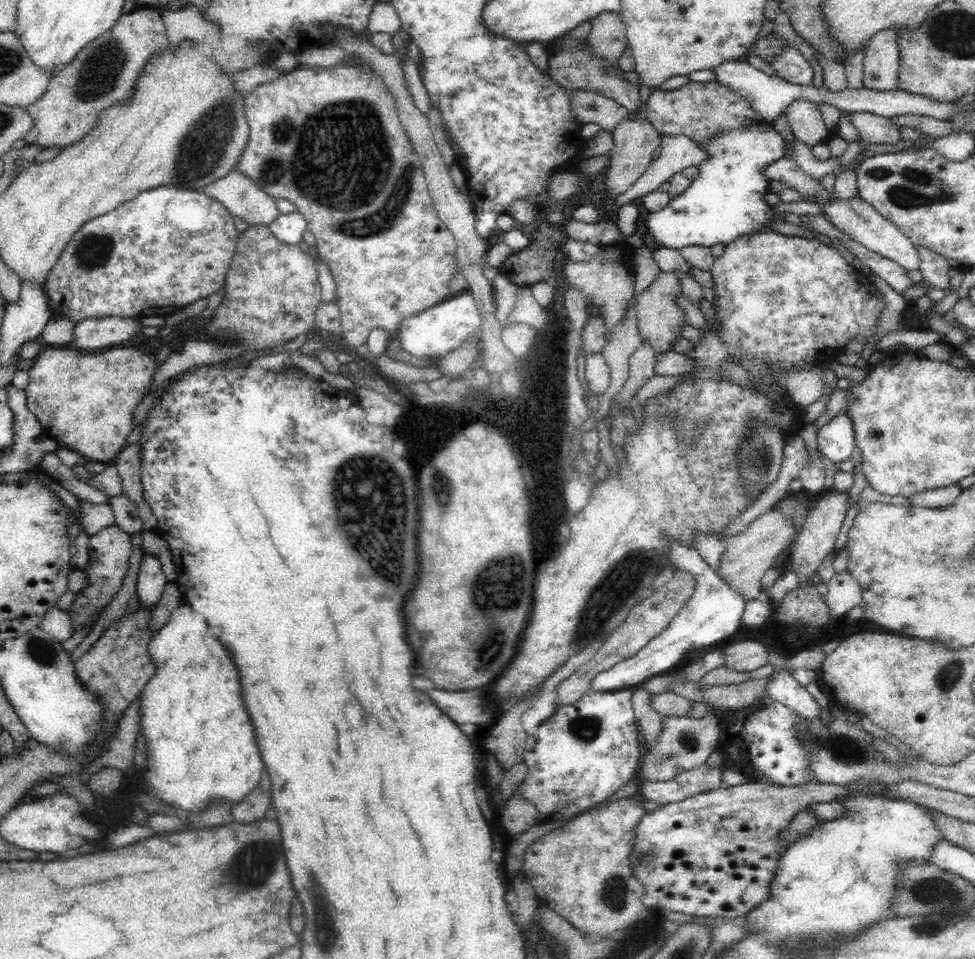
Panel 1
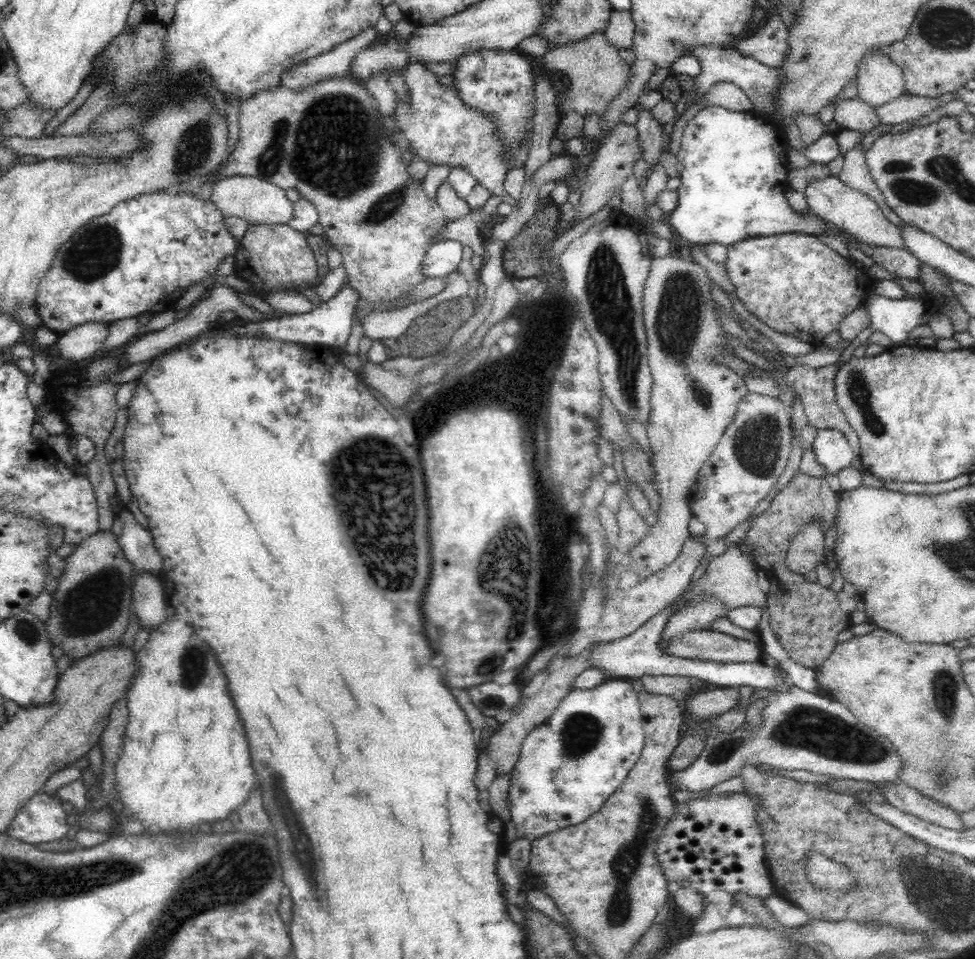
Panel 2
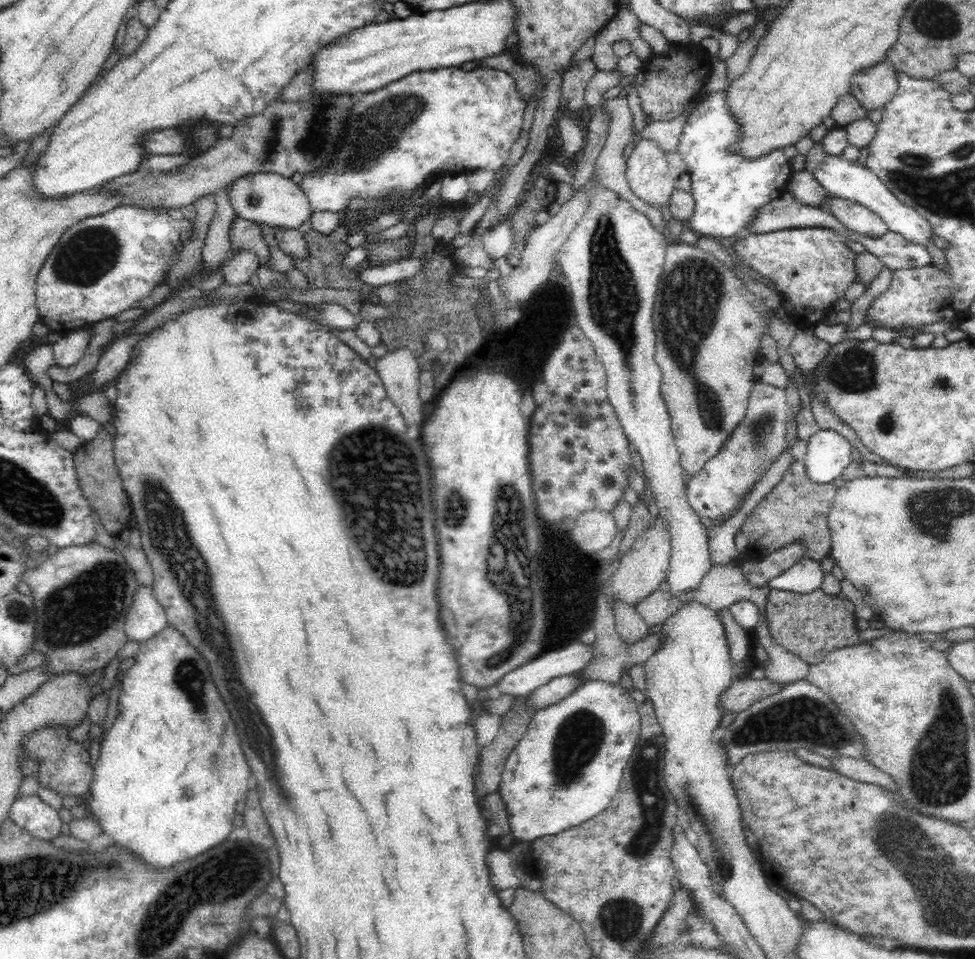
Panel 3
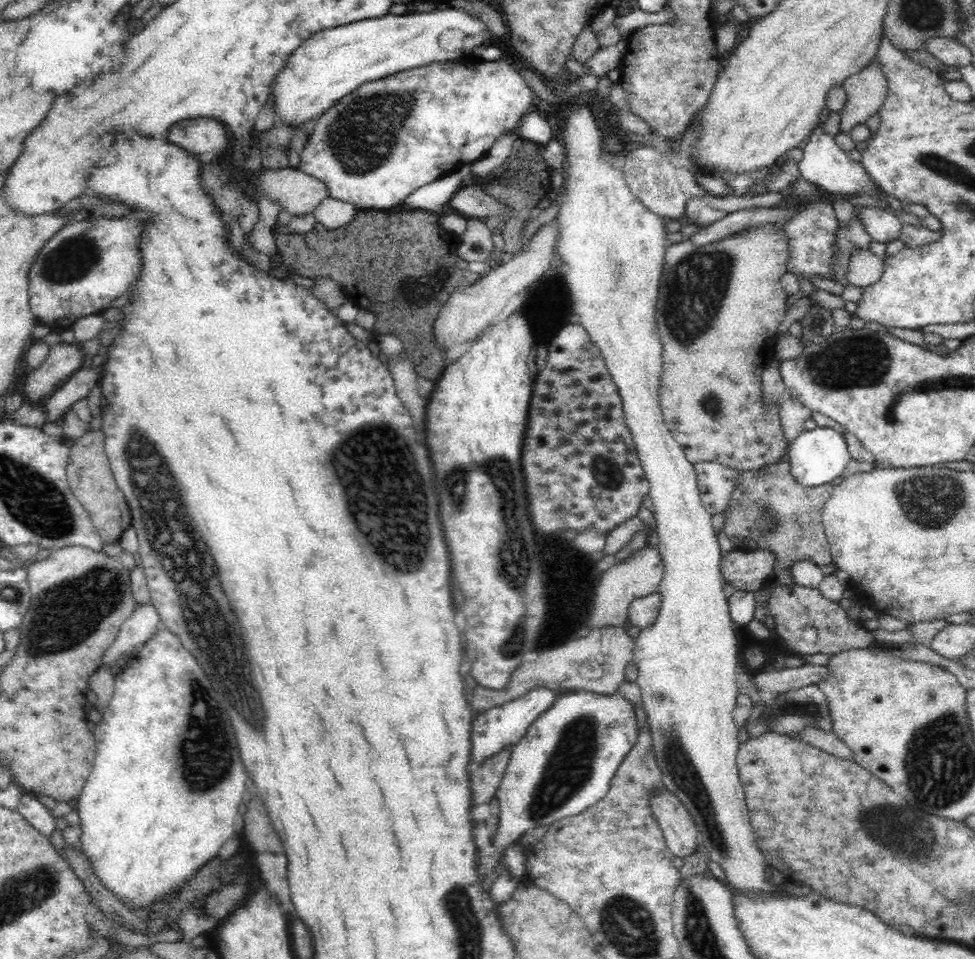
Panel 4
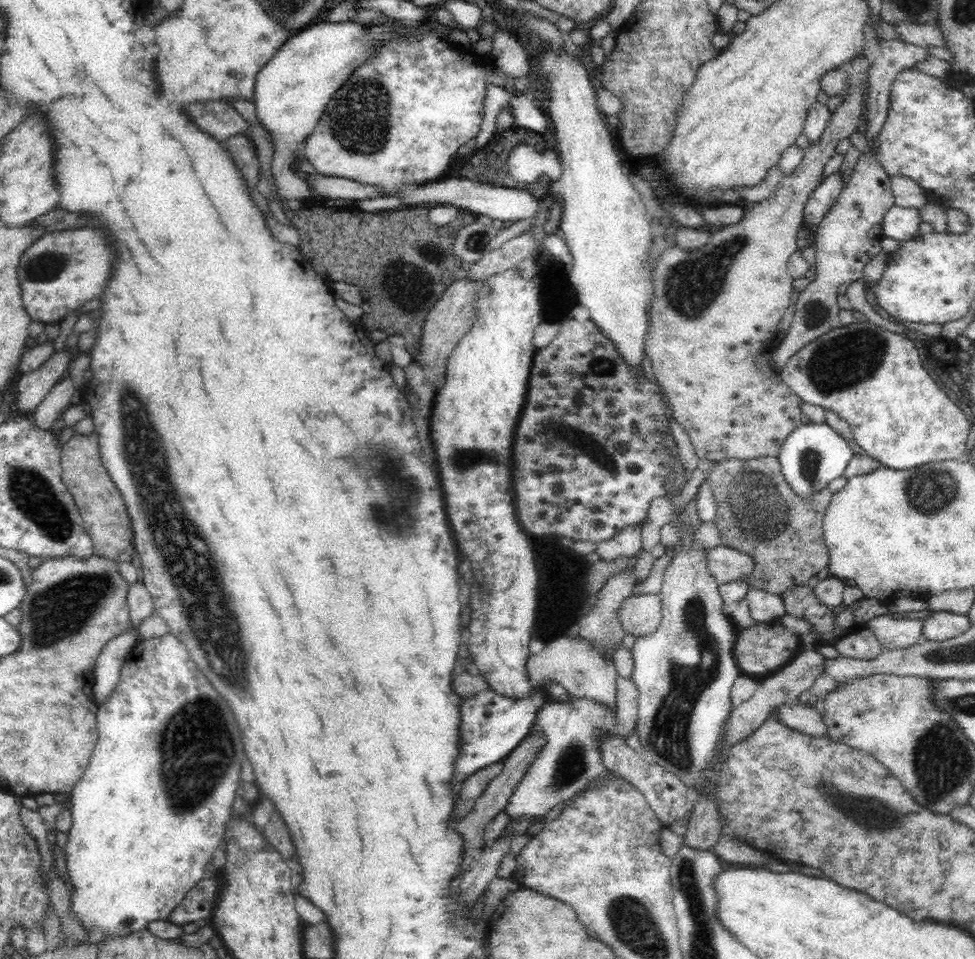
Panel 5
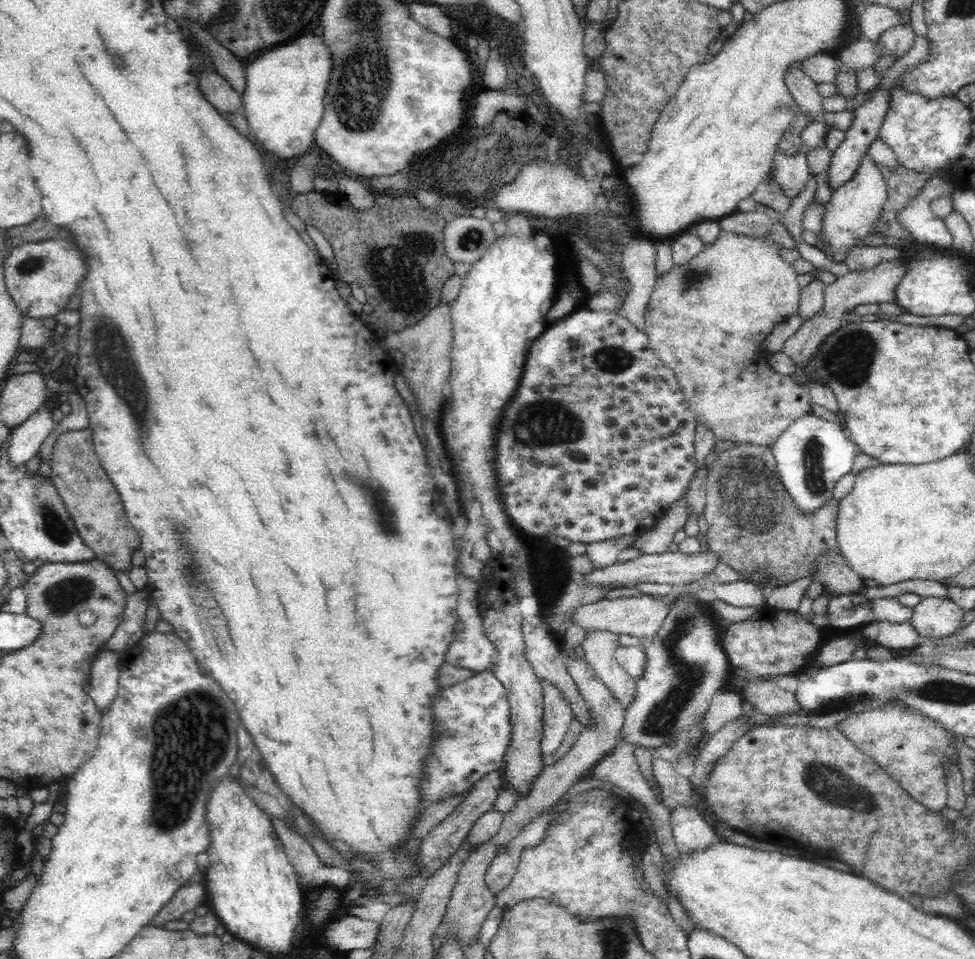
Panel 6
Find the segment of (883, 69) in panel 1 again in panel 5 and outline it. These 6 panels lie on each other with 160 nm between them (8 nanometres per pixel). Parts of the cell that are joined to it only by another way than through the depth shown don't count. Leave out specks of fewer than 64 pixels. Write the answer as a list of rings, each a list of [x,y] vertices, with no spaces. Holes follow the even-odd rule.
[[[865,34],[862,47],[863,52],[860,57],[856,57],[851,62],[852,71],[845,74],[846,92],[844,98],[841,100],[841,104],[837,107],[836,112],[831,114],[830,122],[828,122],[828,126],[824,129],[821,141],[804,149],[805,156],[798,165],[798,168],[790,175],[786,175],[777,184],[773,195],[762,202],[753,204],[753,206],[743,214],[740,222],[729,227],[714,229],[711,232],[708,244],[705,246],[698,248],[696,251],[684,251],[677,245],[672,245],[662,252],[662,255],[660,255],[660,258],[655,264],[655,269],[653,270],[655,297],[651,301],[650,308],[647,309],[649,324],[647,325],[647,333],[645,336],[646,362],[649,363],[651,374],[657,377],[658,384],[661,384],[662,388],[665,389],[666,399],[669,400],[670,408],[672,409],[672,416],[688,435],[699,461],[712,461],[712,463],[718,464],[719,461],[724,460],[748,461],[760,457],[777,458],[783,441],[785,441],[786,437],[804,420],[800,409],[798,409],[801,403],[800,397],[795,395],[794,392],[786,386],[785,381],[776,375],[769,366],[771,354],[774,348],[776,348],[776,345],[773,343],[773,335],[777,329],[776,326],[778,326],[778,322],[782,320],[782,316],[784,316],[786,309],[790,306],[790,298],[792,298],[793,277],[790,276],[787,262],[794,252],[800,250],[797,246],[797,238],[799,228],[802,225],[802,212],[814,189],[818,188],[818,185],[823,181],[824,176],[822,172],[824,172],[824,166],[826,166],[828,160],[835,155],[835,148],[839,140],[850,138],[850,136],[858,130],[858,122],[860,122],[862,116],[864,116],[863,110],[867,109],[869,68],[871,68],[872,62],[880,56],[879,40],[880,39],[876,36],[866,36]]]

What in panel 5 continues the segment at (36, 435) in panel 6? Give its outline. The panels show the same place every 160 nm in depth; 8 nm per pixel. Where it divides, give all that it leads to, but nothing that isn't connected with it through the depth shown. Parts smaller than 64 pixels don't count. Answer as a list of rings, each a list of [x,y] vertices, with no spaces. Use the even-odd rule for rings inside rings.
[[[71,377],[53,385],[44,400],[33,410],[36,430],[48,431],[54,421],[62,418],[62,414],[71,406],[71,398],[76,389]]]

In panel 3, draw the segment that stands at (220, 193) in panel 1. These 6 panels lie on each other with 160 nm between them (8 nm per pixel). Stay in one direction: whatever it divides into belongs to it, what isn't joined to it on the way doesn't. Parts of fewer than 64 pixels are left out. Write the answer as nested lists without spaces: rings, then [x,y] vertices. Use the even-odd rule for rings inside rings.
[[[254,173],[241,176],[226,187],[226,193],[236,216],[258,225],[298,229],[303,222],[310,219],[308,197],[304,196],[301,186],[294,184],[292,179],[276,173]]]

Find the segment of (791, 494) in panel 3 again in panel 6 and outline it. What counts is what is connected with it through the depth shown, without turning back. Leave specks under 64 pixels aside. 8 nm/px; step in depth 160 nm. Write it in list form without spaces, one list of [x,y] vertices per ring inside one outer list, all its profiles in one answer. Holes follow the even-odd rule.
[[[735,446],[718,453],[712,469],[707,475],[703,511],[708,522],[706,547],[738,572],[744,582],[763,590],[790,586],[810,576],[818,557],[836,546],[838,501],[852,491],[852,474],[838,479],[833,498],[814,513],[804,513],[783,486],[771,448]]]

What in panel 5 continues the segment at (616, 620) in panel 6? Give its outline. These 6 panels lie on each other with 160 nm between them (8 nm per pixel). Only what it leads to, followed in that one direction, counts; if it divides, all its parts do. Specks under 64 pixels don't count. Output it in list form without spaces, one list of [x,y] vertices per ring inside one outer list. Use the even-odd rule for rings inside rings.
[[[660,594],[632,595],[619,604],[616,613],[624,630],[634,636],[648,636],[658,628],[662,618]]]

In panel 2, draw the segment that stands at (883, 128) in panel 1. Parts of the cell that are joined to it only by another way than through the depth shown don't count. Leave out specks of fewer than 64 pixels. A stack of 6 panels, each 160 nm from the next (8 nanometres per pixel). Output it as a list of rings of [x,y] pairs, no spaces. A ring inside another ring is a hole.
[[[859,97],[844,100],[844,102],[838,104],[836,106],[834,121],[842,129],[864,134],[877,130],[881,125],[876,108],[863,102]]]

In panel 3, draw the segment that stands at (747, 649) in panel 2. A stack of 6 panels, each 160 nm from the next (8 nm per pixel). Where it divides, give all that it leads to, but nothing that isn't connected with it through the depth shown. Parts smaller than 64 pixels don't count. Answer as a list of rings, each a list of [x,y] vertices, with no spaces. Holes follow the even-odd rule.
[[[601,592],[598,600],[595,602],[593,628],[595,628],[596,634],[593,642],[593,661],[578,673],[578,675],[586,681],[603,680],[604,682],[619,682],[620,674],[624,674],[626,670],[629,670],[630,667],[638,663],[644,663],[647,657],[650,657],[651,654],[663,644],[662,634],[648,633],[637,643],[626,645],[626,643],[620,639],[618,631],[616,631],[613,607],[605,592]]]

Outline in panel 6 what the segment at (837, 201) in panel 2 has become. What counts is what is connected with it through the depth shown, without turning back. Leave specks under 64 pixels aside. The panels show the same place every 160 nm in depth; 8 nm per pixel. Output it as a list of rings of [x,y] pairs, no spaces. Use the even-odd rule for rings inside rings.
[[[929,179],[920,194],[902,208],[900,224],[912,233],[914,241],[937,251],[953,247],[952,235],[948,233],[944,221],[932,213],[930,203],[937,198],[950,196],[954,189],[953,184],[943,179]]]

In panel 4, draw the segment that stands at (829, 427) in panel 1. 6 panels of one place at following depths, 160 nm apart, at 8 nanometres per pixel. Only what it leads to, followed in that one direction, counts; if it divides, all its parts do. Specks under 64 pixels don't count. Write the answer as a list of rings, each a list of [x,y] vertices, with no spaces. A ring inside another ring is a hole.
[[[818,426],[814,430],[802,431],[786,455],[789,456],[791,476],[807,488],[831,483],[845,473],[852,460],[845,438],[832,428]]]

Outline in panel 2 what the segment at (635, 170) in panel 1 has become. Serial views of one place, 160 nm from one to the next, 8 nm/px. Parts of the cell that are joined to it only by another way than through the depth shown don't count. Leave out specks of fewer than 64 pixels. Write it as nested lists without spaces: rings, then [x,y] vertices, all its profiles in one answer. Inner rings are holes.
[[[618,122],[598,146],[596,158],[589,166],[582,184],[580,205],[575,208],[575,218],[578,220],[588,218],[590,214],[598,212],[616,193],[621,192],[621,186],[633,175],[634,166],[640,159],[643,159],[643,152],[636,125]]]

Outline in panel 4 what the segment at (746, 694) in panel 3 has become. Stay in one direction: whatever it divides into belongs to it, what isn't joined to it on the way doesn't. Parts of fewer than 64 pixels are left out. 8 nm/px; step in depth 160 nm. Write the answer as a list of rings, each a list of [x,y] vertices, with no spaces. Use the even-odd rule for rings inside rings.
[[[800,665],[796,668],[779,669],[778,671],[765,671],[762,670],[754,674],[753,683],[758,692],[774,693],[776,695],[788,692],[792,689],[801,689],[808,685],[817,685],[822,678],[829,675],[829,669],[825,665]]]

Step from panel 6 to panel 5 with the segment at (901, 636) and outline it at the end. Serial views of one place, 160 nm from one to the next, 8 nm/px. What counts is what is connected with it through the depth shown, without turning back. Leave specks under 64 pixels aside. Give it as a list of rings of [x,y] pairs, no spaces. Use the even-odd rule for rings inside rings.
[[[889,613],[872,618],[865,628],[870,629],[882,648],[888,650],[908,648],[924,640],[922,620],[894,619]]]

